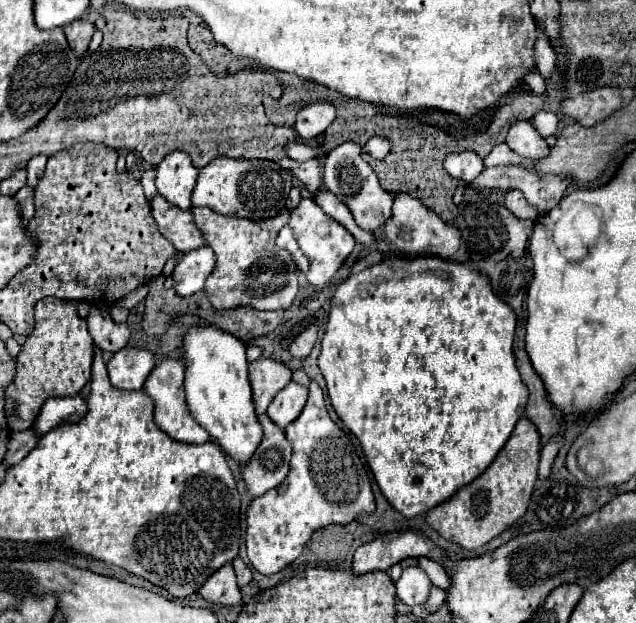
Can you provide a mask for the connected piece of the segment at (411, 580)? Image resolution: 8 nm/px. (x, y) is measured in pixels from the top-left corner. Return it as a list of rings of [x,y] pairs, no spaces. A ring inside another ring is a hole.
[[[404,568],[400,580],[396,582],[398,598],[408,606],[424,604],[430,596],[430,588],[432,582],[422,568]]]

